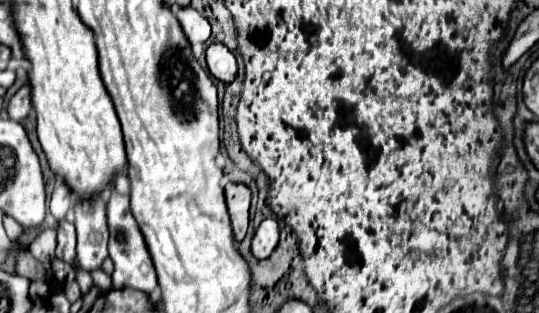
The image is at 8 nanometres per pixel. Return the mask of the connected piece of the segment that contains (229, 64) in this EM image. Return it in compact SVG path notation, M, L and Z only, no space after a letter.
M210 44L206 50L206 66L210 74L220 82L232 82L238 72L234 54L224 44Z

